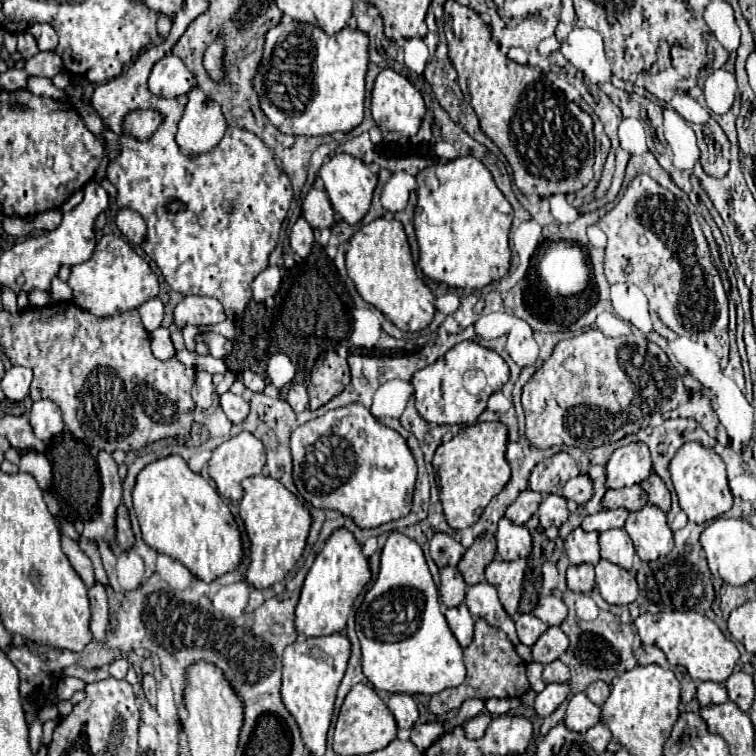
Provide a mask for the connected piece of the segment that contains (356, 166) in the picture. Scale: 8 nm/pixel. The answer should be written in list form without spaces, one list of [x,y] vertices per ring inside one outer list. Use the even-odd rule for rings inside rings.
[[[336,154],[332,156],[322,168],[320,168],[320,178],[324,182],[324,188],[328,192],[328,198],[334,206],[334,210],[342,216],[344,222],[348,224],[358,224],[364,214],[368,212],[370,208],[370,202],[372,202],[372,192],[378,184],[378,176],[360,160],[360,158],[354,158],[350,154]]]

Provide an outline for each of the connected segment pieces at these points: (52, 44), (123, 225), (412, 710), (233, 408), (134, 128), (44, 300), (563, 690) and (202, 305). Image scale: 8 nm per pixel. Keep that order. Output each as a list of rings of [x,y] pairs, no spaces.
[[[34,24],[30,28],[30,34],[36,38],[40,50],[56,50],[58,34],[50,24]]]
[[[118,210],[116,224],[120,232],[132,242],[132,244],[142,244],[146,240],[146,224],[138,212],[132,210]]]
[[[392,694],[388,700],[388,708],[398,722],[398,728],[412,728],[418,720],[418,704],[410,694]]]
[[[224,392],[220,396],[220,406],[222,406],[224,414],[230,418],[230,422],[234,422],[234,424],[240,424],[248,416],[248,410],[250,410],[248,402],[242,396],[236,396],[232,392]]]
[[[152,108],[132,110],[124,116],[122,128],[128,136],[134,136],[138,140],[148,140],[158,130],[162,120],[164,120],[164,116],[158,110],[152,110]]]
[[[30,290],[28,292],[28,302],[30,302],[30,306],[36,306],[36,308],[44,308],[44,306],[48,306],[50,302],[52,302],[52,298],[50,298],[50,294],[48,292],[44,292],[44,290]]]
[[[560,682],[548,684],[548,686],[536,696],[536,702],[534,702],[536,714],[542,716],[542,718],[548,716],[548,714],[552,714],[552,712],[566,700],[568,692],[570,692],[570,684],[568,684],[568,682],[564,682],[564,684],[560,684]]]
[[[186,296],[174,310],[174,322],[180,328],[184,324],[214,326],[224,318],[226,316],[224,316],[222,304],[216,298],[208,298],[208,296]]]

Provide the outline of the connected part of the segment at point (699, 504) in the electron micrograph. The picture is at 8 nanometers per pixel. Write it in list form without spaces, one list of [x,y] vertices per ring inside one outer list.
[[[688,442],[672,458],[670,472],[672,472],[674,488],[676,488],[676,494],[680,500],[680,508],[686,512],[690,522],[704,524],[708,520],[722,516],[724,512],[728,512],[732,508],[734,498],[728,488],[726,468],[724,468],[722,458],[714,450],[706,450],[698,442]]]

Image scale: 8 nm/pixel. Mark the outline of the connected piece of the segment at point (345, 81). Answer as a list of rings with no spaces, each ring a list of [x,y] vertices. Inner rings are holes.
[[[282,18],[282,22],[278,26],[274,26],[268,34],[266,34],[266,46],[264,46],[264,56],[260,62],[260,68],[254,76],[254,88],[258,92],[260,98],[260,108],[264,110],[264,114],[268,116],[268,120],[284,134],[298,134],[298,136],[326,136],[326,134],[334,134],[334,132],[350,132],[352,128],[356,128],[362,118],[364,118],[364,96],[366,96],[366,86],[364,86],[364,78],[366,78],[366,70],[368,70],[368,34],[358,30],[358,28],[342,28],[336,34],[326,34],[322,28],[312,26],[308,22],[296,22],[290,18]]]

